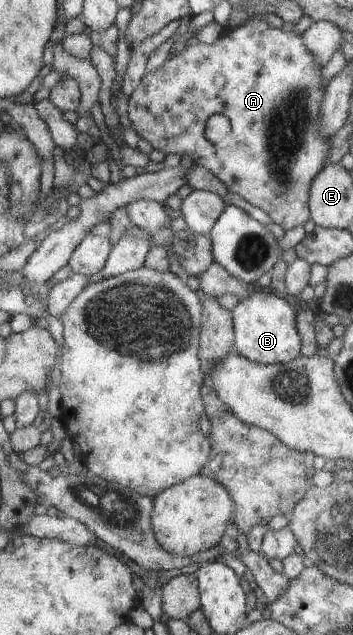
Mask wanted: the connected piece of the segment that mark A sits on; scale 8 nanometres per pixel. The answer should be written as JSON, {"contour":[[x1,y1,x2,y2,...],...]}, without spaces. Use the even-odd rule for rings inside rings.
{"contour":[[255,16,250,19,244,27,234,29,228,35,222,35,213,44,205,44,202,42,196,45,187,45,187,49,182,53,168,59,157,70,146,72,141,79,138,87,129,95,128,115,131,121,131,126,140,135,141,139,146,139,153,149,159,149,166,153,176,153,182,157,188,155,194,161,194,165,202,166,204,169,213,173,218,179,226,185,232,194,238,194,243,197,254,207,260,207,264,213,270,215,270,219,276,225,279,225,285,232,293,230,295,227,303,226,309,219,311,213,309,210,309,187,311,181,316,177,316,174,326,165,327,157,329,156,329,139,323,135,321,129,321,101,325,94,325,87,321,80,321,68,315,63,315,57,310,49,305,46,302,41,302,36,296,31,284,32,282,29,269,27,261,16],[222,75,226,79,226,85,218,87,214,83,214,77],[220,114,230,120,232,124,232,139,226,145,219,148,217,145,210,143,205,136,205,125,209,117]]}

